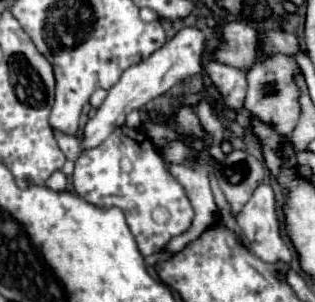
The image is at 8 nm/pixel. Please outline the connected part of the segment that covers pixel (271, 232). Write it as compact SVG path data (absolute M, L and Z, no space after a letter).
M260 185L236 219L256 257L266 263L292 261L290 243L280 233L276 199L270 185Z

